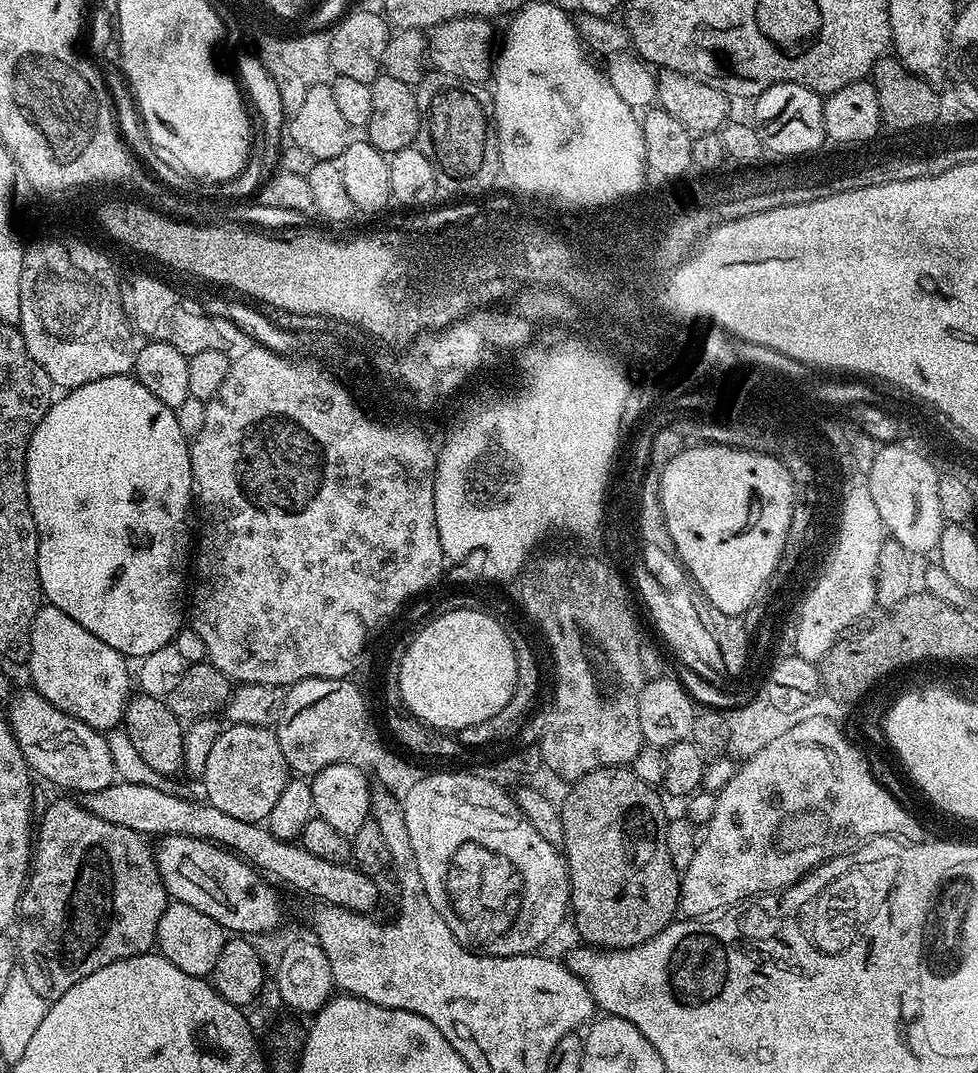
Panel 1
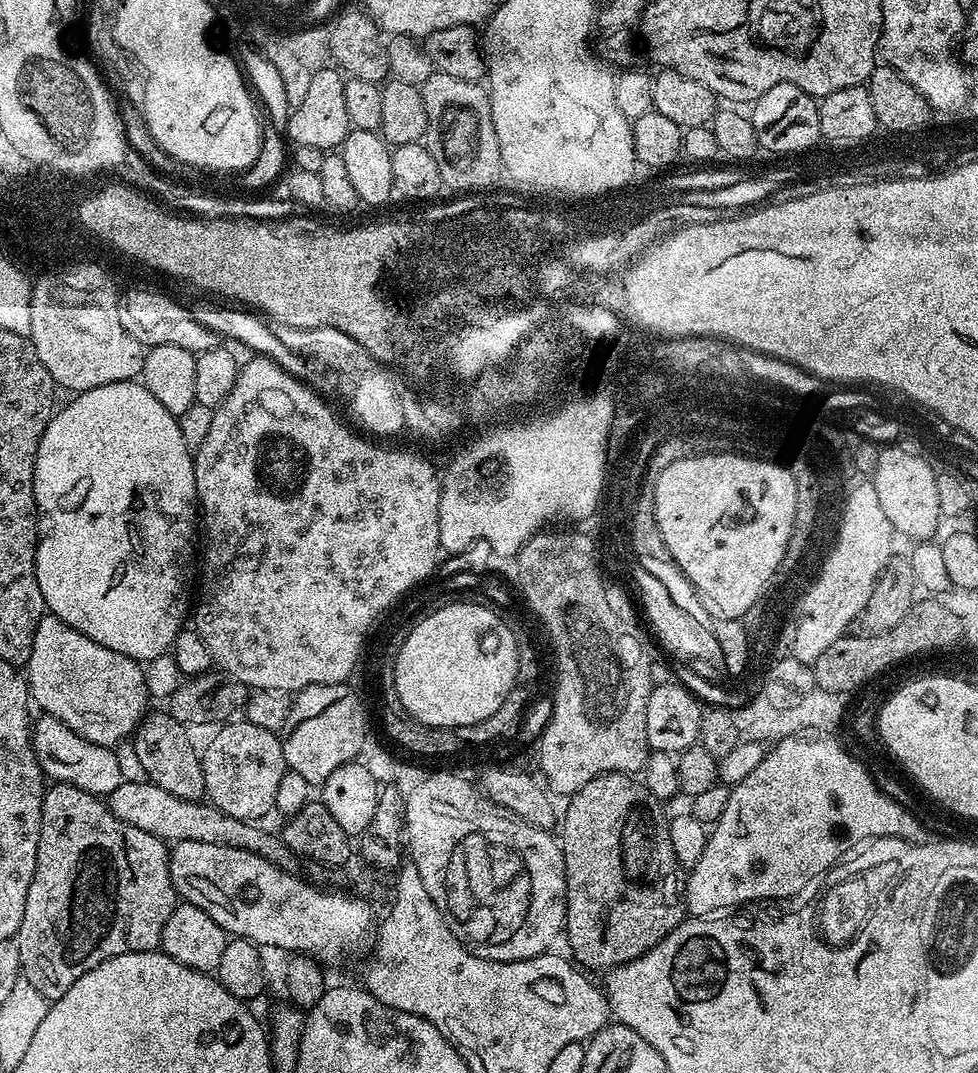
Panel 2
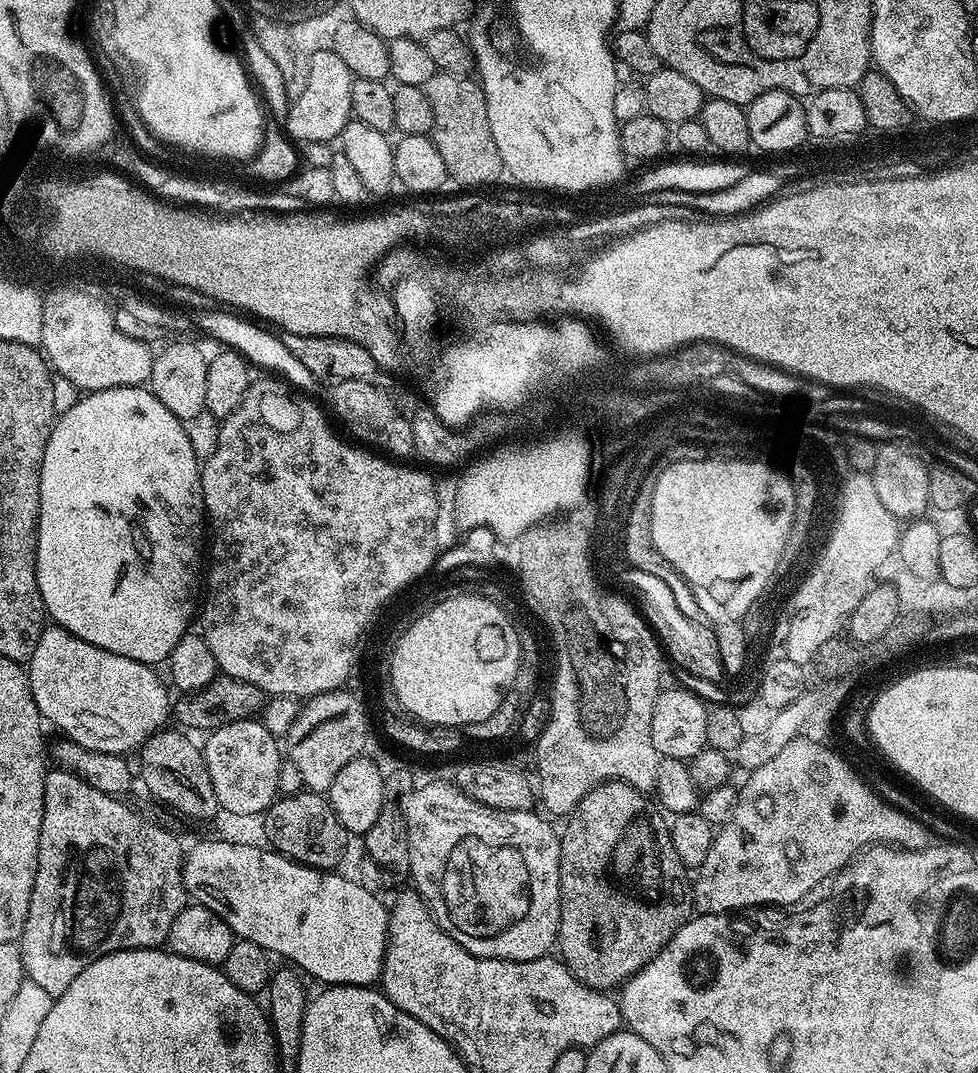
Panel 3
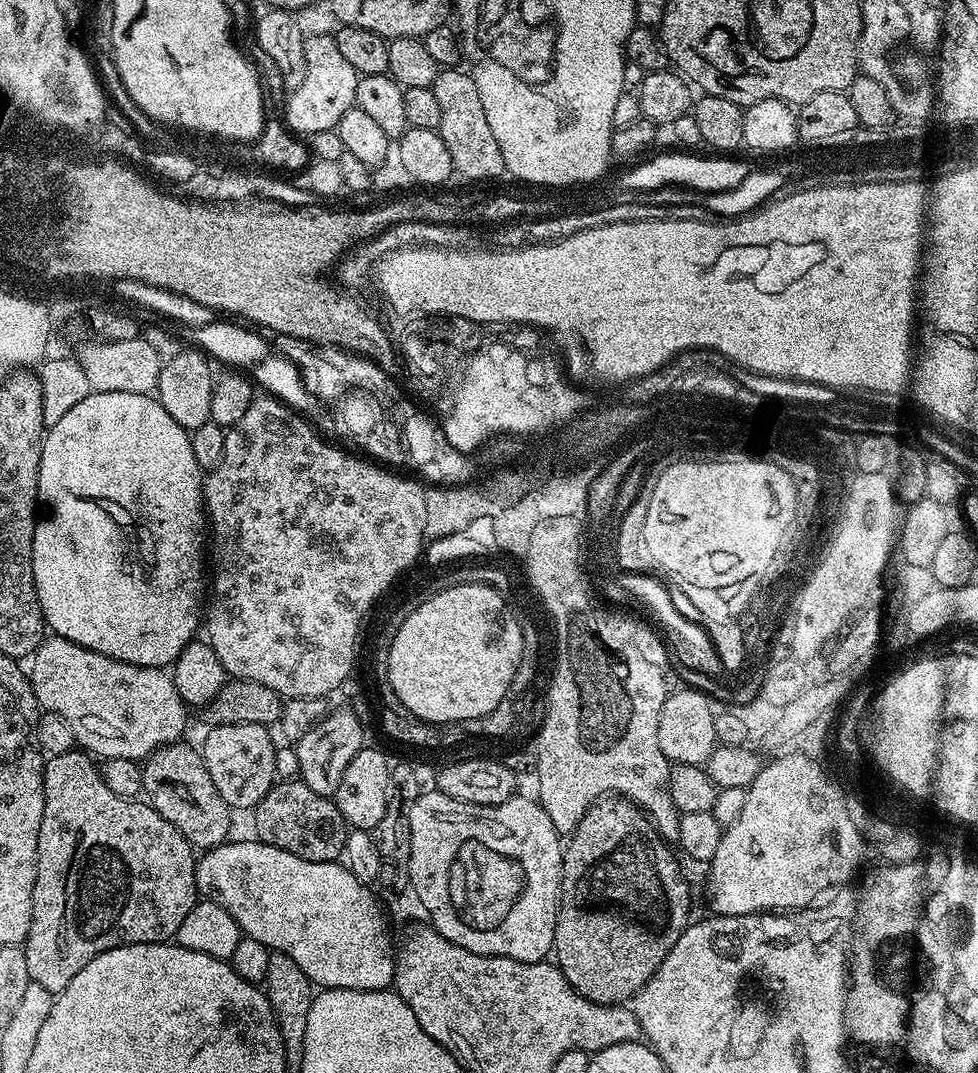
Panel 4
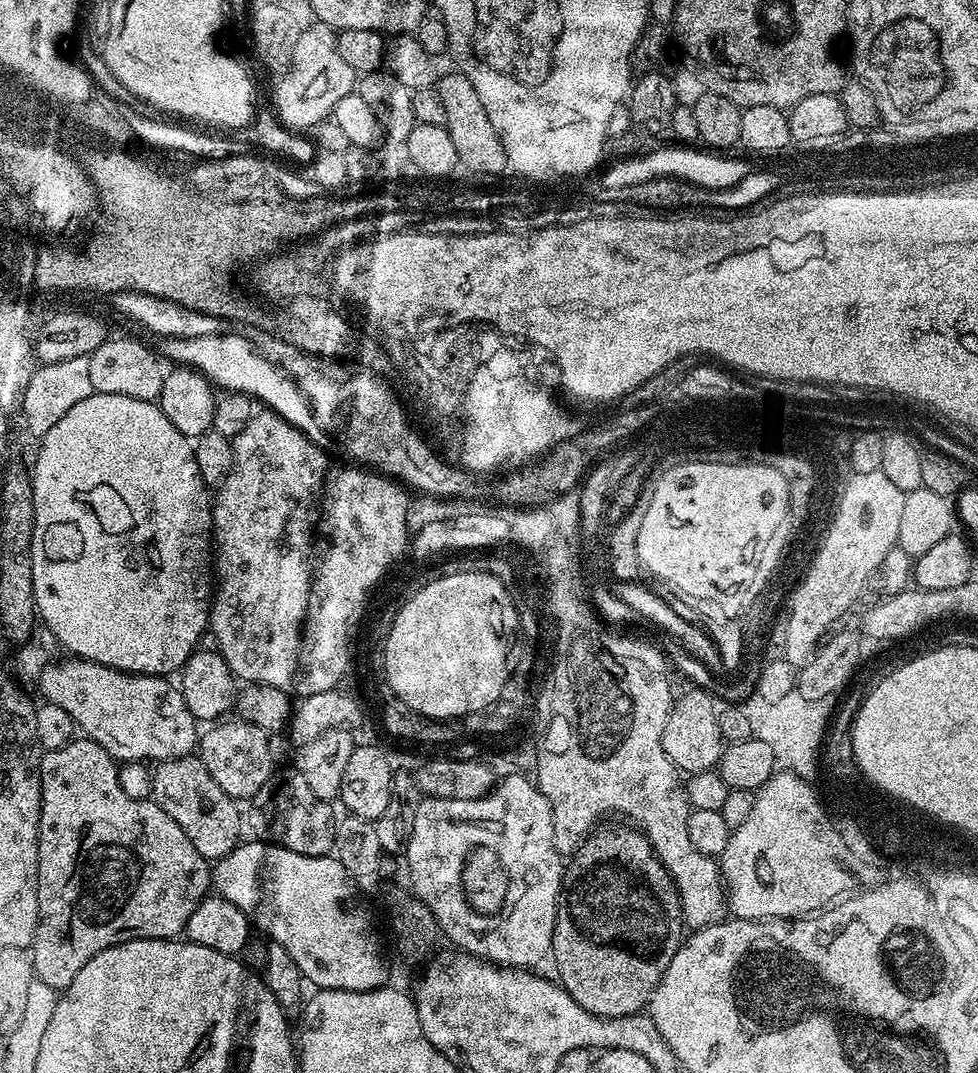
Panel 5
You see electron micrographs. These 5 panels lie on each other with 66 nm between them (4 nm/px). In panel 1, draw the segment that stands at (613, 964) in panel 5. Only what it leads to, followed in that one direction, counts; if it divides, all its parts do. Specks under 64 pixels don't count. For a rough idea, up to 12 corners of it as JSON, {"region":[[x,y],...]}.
{"region":[[599,768],[561,804],[570,916],[633,948],[677,919],[661,793]]}

